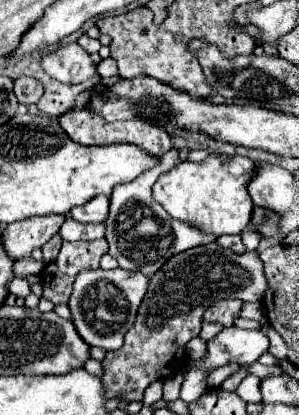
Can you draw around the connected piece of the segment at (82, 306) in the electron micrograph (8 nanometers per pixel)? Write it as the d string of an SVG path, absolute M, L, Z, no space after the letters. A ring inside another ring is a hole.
M113 269L113 271L81 271L73 283L73 293L69 297L71 321L75 323L77 333L87 345L103 347L105 351L115 351L123 345L125 333L133 327L137 307L145 297L149 277L139 271Z

